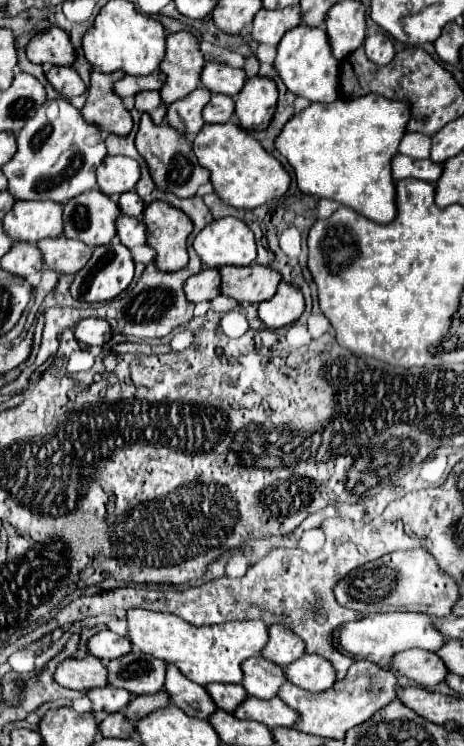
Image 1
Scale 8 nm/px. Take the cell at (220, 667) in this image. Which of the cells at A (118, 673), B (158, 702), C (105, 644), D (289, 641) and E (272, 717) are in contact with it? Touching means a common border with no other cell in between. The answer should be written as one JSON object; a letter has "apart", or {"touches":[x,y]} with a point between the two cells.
{"A":{"touches":[151,655]},"B":"apart","C":{"touches":[130,642]},"D":{"touches":[267,639]},"E":"apart"}

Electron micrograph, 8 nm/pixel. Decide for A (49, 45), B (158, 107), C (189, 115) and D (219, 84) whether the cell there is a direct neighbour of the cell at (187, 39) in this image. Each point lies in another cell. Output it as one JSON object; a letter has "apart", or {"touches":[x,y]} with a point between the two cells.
{"A":"apart","B":{"touches":[162,98]},"C":{"touches":[184,96]},"D":{"touches":[201,72]}}

